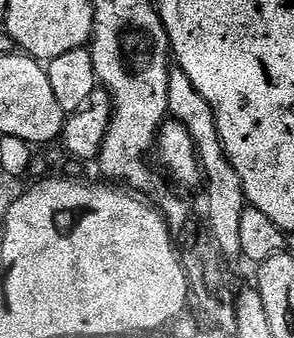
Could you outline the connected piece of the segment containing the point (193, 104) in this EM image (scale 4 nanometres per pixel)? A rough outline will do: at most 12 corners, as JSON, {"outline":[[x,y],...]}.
{"outline":[[177,66],[168,111],[197,148],[206,212],[226,259],[240,260],[248,206],[211,106]]}

